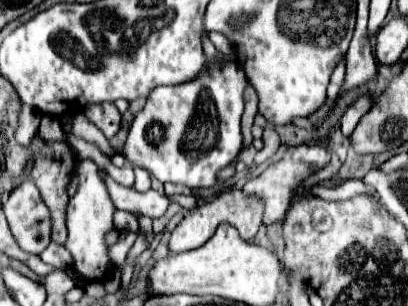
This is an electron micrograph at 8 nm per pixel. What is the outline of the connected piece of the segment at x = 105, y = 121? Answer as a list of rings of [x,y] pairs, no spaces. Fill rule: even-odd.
[[[114,103],[86,105],[84,115],[106,135],[106,139],[112,139],[120,129],[120,111],[116,109]]]

